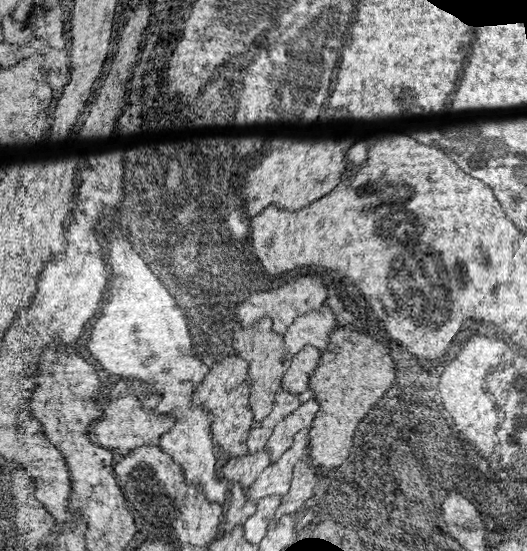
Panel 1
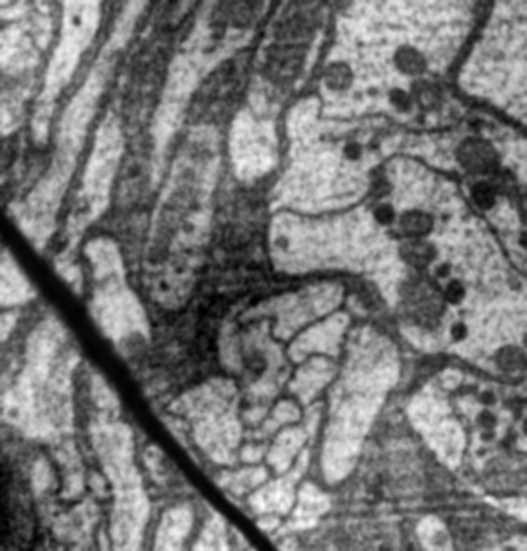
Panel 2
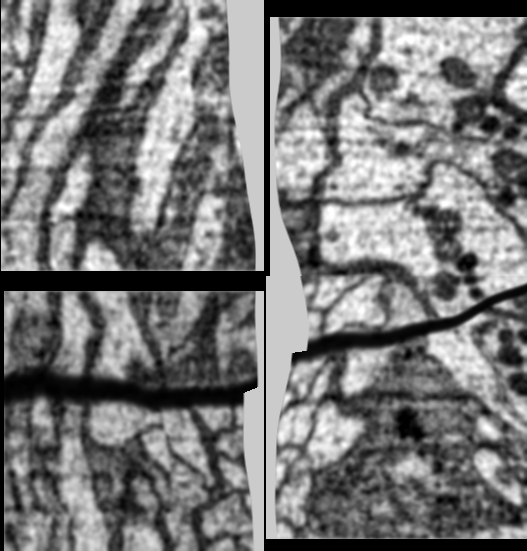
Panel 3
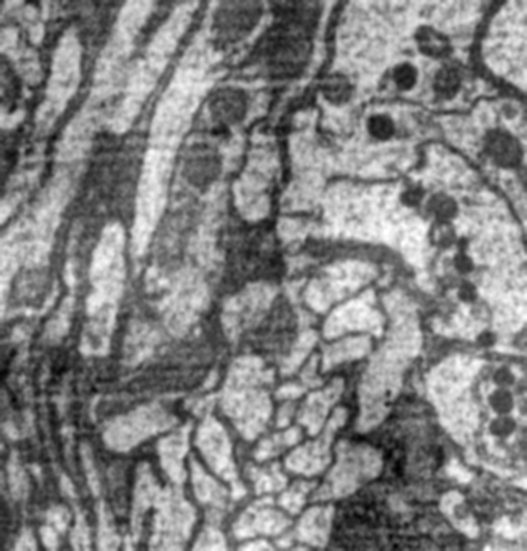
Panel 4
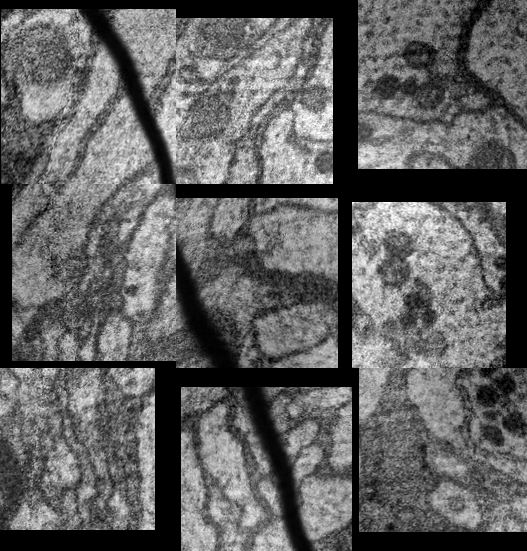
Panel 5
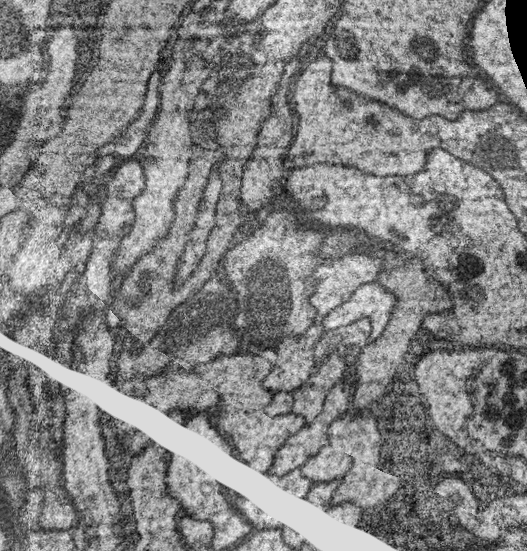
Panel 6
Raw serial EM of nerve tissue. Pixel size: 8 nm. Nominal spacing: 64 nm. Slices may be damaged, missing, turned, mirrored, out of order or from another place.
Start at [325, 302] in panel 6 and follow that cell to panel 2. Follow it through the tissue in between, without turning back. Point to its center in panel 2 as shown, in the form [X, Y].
[294, 309]

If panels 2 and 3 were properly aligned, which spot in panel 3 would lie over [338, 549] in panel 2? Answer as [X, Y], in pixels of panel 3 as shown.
[353, 491]

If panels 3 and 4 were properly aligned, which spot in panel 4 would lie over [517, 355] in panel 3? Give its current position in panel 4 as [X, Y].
[508, 397]

